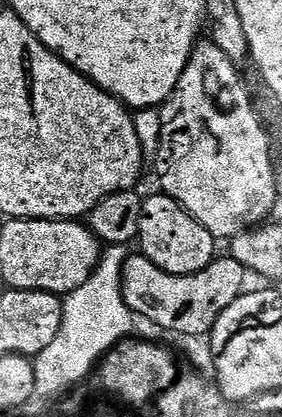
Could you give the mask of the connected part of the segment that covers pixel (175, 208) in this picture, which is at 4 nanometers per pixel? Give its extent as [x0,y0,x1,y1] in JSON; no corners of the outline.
[138,194,218,276]

